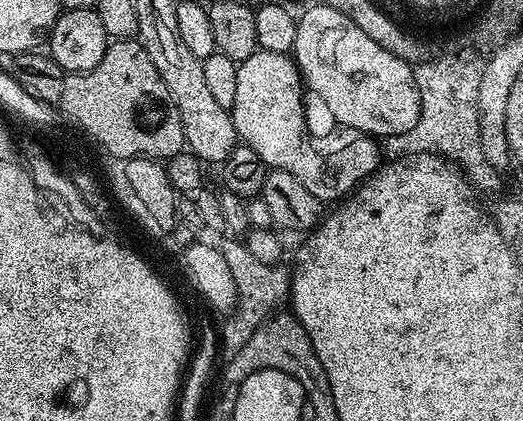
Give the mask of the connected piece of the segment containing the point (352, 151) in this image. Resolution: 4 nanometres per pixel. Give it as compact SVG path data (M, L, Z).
M260 49L252 53L248 61L238 64L236 101L229 108L229 113L234 119L239 140L251 147L267 168L292 173L292 177L296 177L296 181L300 181L308 193L320 200L341 200L377 172L380 166L379 144L369 135L355 134L354 140L344 144L339 151L322 152L310 140L310 131L306 128L302 91L302 75L293 58Z

